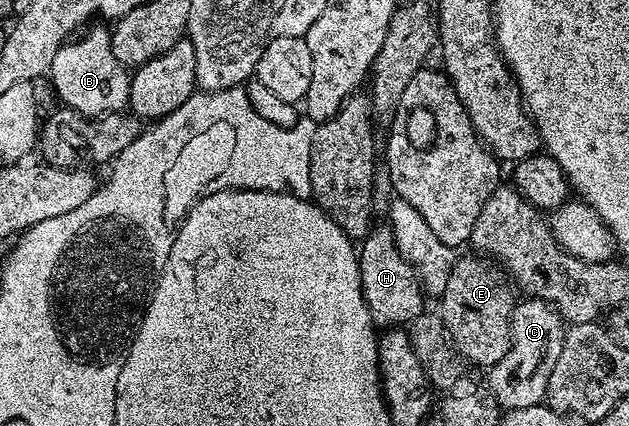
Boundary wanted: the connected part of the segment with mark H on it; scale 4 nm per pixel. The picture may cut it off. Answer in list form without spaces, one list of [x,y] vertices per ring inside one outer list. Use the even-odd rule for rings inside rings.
[[[382,222],[379,228],[378,225],[371,227],[361,244],[358,252],[360,282],[364,302],[368,306],[368,314],[372,318],[375,329],[385,330],[409,325],[411,320],[422,315],[424,311],[424,305],[422,305],[424,293],[410,263],[403,258],[400,250],[396,250],[394,234],[389,223]]]

